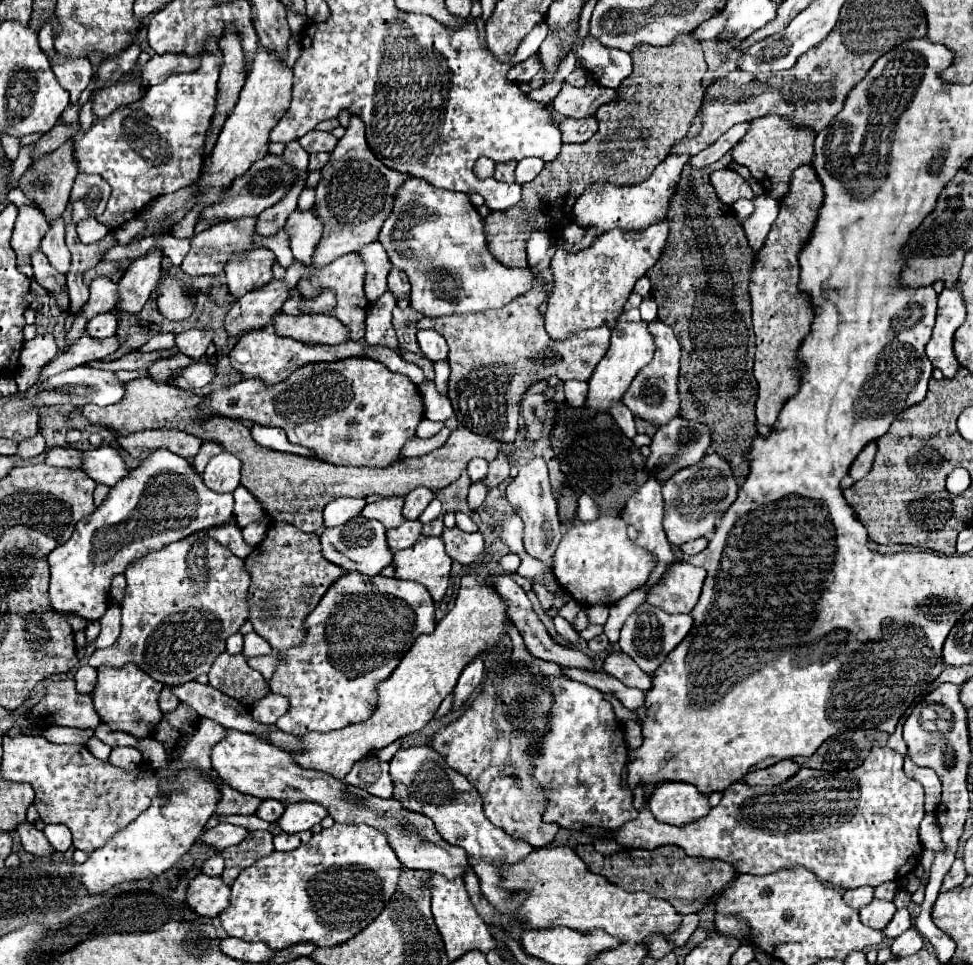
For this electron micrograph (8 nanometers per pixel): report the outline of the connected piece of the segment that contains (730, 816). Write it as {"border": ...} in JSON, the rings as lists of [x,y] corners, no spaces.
{"border":[[[875,747],[865,763],[853,771],[827,773],[801,769],[797,775],[775,787],[751,787],[737,781],[725,791],[721,803],[713,807],[707,817],[685,827],[659,823],[649,809],[641,809],[637,819],[617,829],[615,841],[619,845],[639,849],[677,845],[689,857],[727,861],[737,873],[767,875],[777,869],[803,865],[821,881],[827,881],[837,889],[853,889],[863,885],[879,887],[885,881],[899,881],[907,877],[919,865],[923,853],[919,841],[919,823],[925,815],[923,803],[923,785],[903,773],[903,757],[889,747]]]}

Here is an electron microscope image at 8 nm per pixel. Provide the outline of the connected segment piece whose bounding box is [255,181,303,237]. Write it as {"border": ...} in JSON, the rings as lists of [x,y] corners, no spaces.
{"border":[[[297,181],[291,191],[287,193],[287,197],[283,201],[279,201],[277,205],[265,209],[261,215],[259,215],[259,223],[257,223],[257,233],[261,237],[271,237],[275,235],[277,231],[283,229],[287,217],[297,209],[297,199],[299,199],[299,193],[303,191],[301,187],[301,181]]]}

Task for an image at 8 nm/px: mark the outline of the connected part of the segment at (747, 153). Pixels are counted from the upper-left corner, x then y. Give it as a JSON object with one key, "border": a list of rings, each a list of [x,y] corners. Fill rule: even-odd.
{"border":[[[767,115],[767,117],[757,117],[749,123],[745,137],[741,137],[741,141],[731,149],[731,155],[737,163],[745,165],[751,171],[751,175],[763,185],[767,195],[779,201],[789,189],[791,173],[797,167],[811,163],[813,141],[815,133],[811,129],[793,127],[789,121],[785,121],[779,115]]]}

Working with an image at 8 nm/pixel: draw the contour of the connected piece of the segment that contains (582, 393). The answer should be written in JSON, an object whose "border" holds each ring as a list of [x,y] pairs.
{"border":[[[567,381],[565,383],[565,401],[573,407],[583,407],[587,399],[587,383],[585,381]]]}

